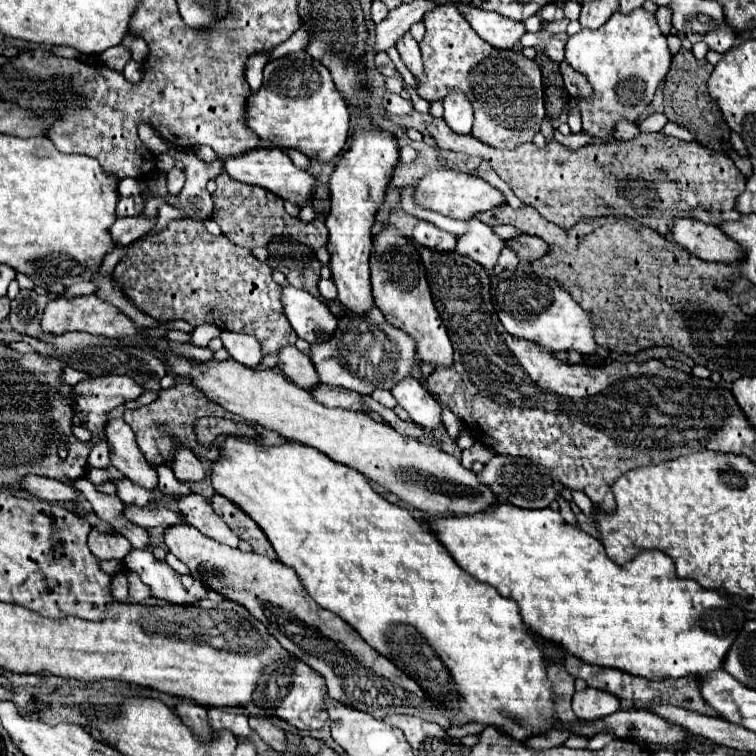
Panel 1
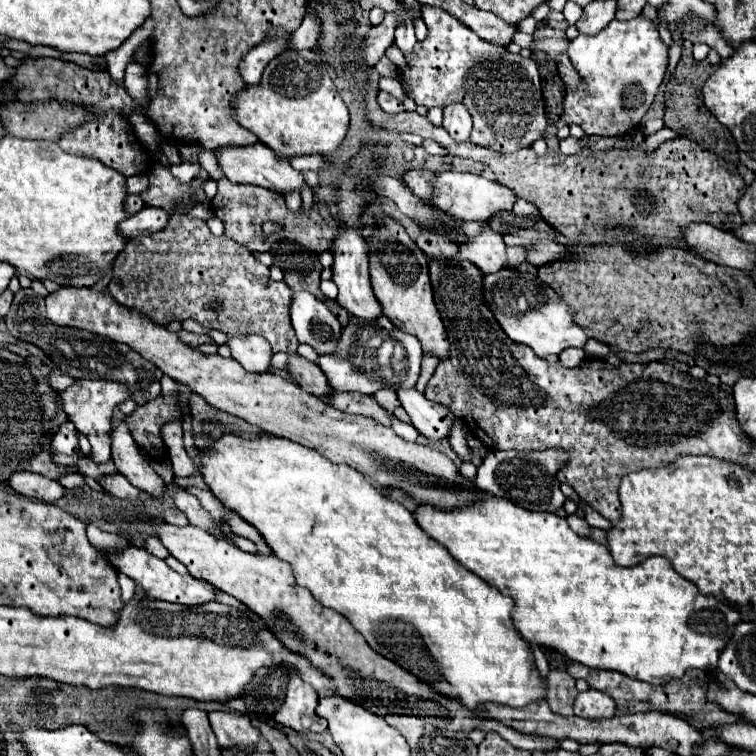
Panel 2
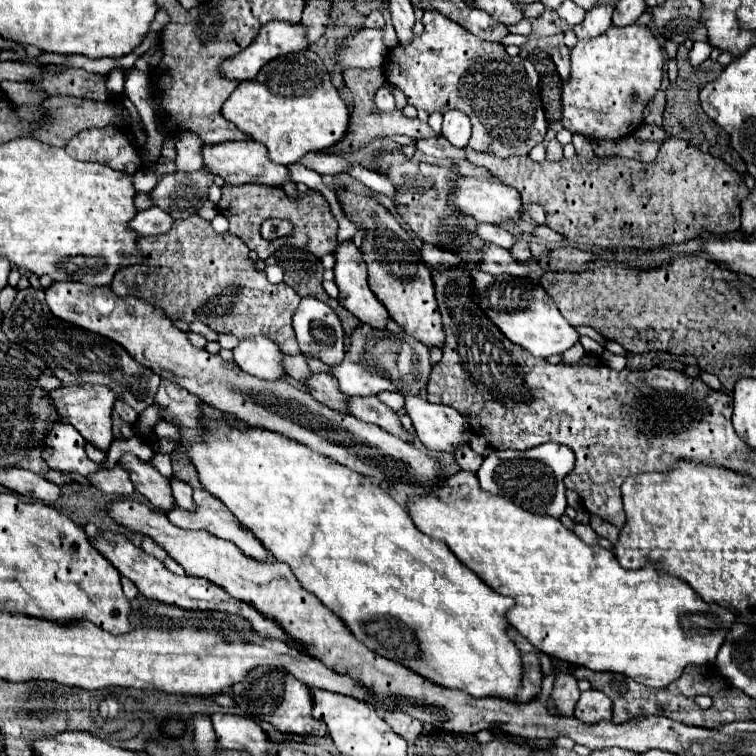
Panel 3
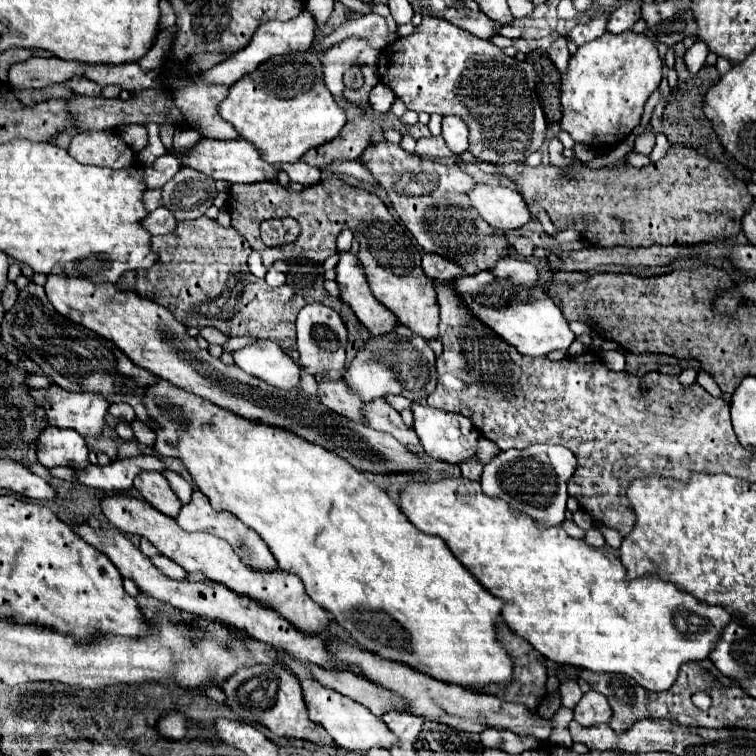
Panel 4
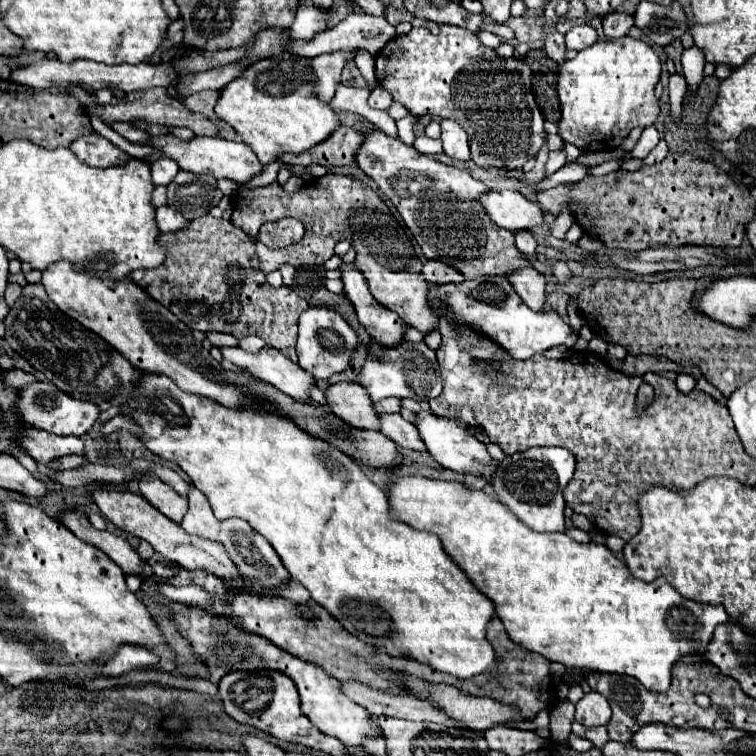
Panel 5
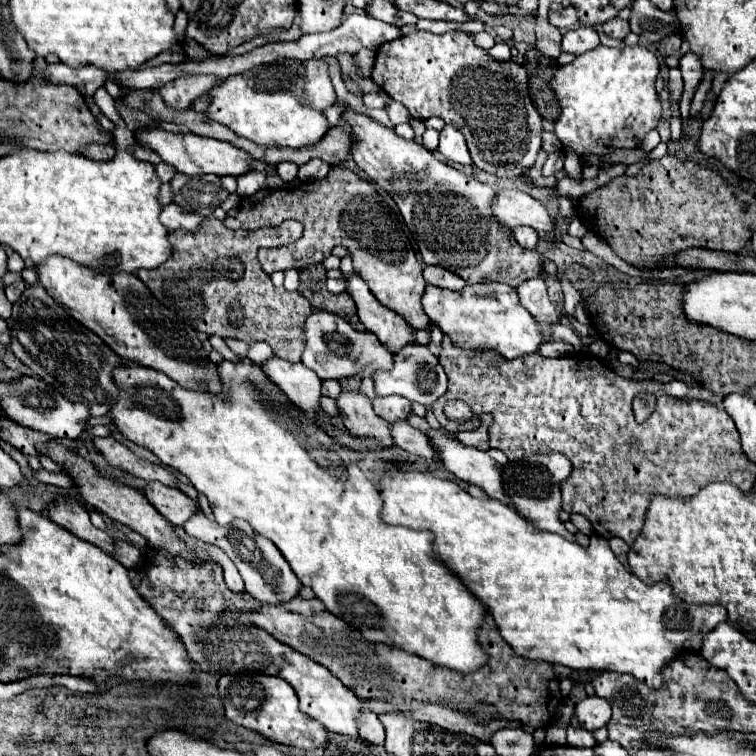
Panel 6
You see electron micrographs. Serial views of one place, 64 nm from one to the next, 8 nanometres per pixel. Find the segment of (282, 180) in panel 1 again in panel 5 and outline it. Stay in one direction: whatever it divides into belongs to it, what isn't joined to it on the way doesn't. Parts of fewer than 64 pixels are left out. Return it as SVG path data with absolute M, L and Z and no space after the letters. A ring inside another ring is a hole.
M172 134L152 136L150 142L154 146L158 146L164 152L164 156L176 160L182 170L190 170L190 172L196 172L196 174L208 174L208 176L214 176L216 180L228 178L228 180L234 180L236 184L246 184L248 180L256 178L264 170L264 166L260 164L260 160L252 152L252 148L244 142L222 140L222 138L202 138L202 136L194 136L192 140L184 142L184 140L178 140L176 136L172 136Z

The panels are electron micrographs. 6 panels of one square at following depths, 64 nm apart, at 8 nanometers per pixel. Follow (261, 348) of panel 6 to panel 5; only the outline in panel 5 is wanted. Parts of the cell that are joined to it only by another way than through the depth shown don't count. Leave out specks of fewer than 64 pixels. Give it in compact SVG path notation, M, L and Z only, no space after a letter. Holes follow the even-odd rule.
M246 336L246 338L238 340L238 346L248 350L248 352L258 352L260 348L264 348L264 340L258 336Z

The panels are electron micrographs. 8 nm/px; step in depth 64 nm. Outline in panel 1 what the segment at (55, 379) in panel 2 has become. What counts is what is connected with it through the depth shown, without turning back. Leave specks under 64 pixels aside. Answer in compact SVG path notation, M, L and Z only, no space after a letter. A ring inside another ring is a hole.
M64 366L64 382L66 384L78 384L78 382L82 382L82 380L90 380L90 378L94 378L92 374L88 374L88 372L76 372L76 370L72 370L70 366Z

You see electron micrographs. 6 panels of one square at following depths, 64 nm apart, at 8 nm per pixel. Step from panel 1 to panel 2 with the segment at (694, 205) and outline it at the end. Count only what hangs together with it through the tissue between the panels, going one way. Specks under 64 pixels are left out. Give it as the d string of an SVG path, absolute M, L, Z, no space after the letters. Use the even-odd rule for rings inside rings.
M370 70L370 88L364 94L368 104L368 120L374 126L392 128L398 132L414 132L422 138L436 140L454 156L472 158L482 164L490 164L496 182L508 186L518 198L534 204L540 210L542 220L562 232L568 240L600 242L602 228L626 226L634 230L632 242L638 238L680 238L680 228L690 222L708 222L716 228L730 230L742 224L742 216L736 208L738 198L746 190L746 182L738 168L714 152L702 150L688 138L676 138L662 142L654 152L642 148L630 150L604 150L594 152L590 148L566 156L552 152L552 156L538 156L532 146L520 148L520 152L500 154L490 148L480 148L472 142L456 144L442 126L434 126L426 116L418 112L386 114L376 102L376 90L380 74Z

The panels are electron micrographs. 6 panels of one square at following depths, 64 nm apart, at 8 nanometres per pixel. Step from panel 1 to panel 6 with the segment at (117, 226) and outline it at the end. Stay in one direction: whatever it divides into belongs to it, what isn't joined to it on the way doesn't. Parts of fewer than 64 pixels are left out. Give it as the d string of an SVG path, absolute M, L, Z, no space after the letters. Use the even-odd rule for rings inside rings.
M168 204L162 208L160 212L160 222L168 228L168 230L196 230L198 224L202 222L202 216L184 212L180 206L176 204Z

